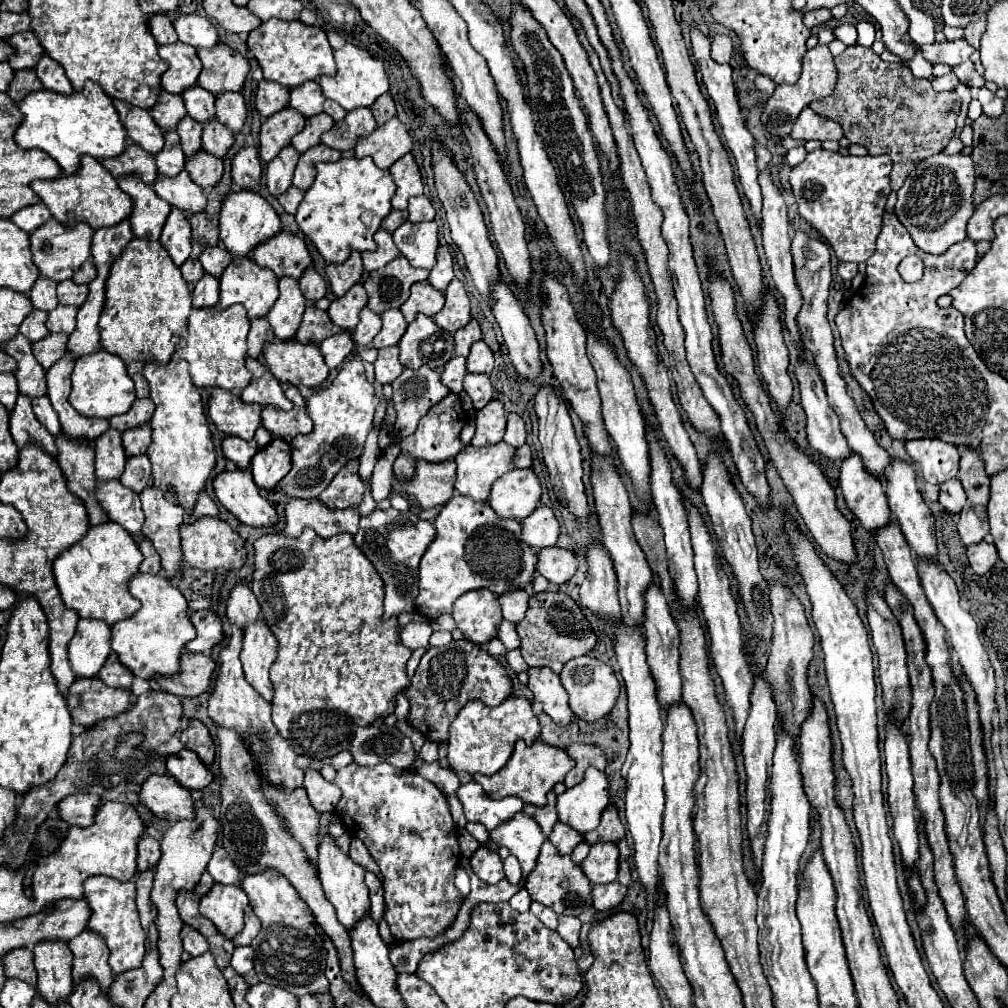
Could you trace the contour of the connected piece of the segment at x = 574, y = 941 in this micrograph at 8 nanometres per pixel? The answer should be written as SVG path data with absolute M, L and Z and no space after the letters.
M560 915L558 917L558 933L566 939L566 943L570 945L570 947L578 947L580 945L580 941L578 941L578 935L580 935L580 927L582 927L582 923L580 923L580 919L578 917L568 917L568 915Z

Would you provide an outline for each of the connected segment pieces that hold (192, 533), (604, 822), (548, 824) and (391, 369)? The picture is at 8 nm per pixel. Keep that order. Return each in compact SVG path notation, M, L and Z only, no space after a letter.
M200 493L198 503L196 503L194 513L192 513L194 523L186 523L180 527L184 561L188 563L188 567L196 567L196 569L204 569L204 571L214 571L214 569L234 571L246 563L244 541L226 521L214 519L214 517L218 517L218 513L220 511L218 511L216 503L206 493Z
M608 805L606 811L602 813L600 825L594 831L586 833L584 839L594 845L598 841L620 841L624 835L626 835L626 829L624 829L624 825L622 825L622 821L618 817L616 805Z
M550 791L548 793L548 803L544 807L534 807L534 805L524 805L524 813L530 815L540 827L544 837L550 835L554 823L558 821L558 813L556 813L556 793Z
M384 347L378 351L378 359L374 363L376 369L376 381L380 385L392 383L402 371L402 363L398 361L398 347Z

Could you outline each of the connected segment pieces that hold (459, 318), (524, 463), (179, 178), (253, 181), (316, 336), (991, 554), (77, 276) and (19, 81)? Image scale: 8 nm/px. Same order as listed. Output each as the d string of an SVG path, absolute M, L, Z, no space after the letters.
M454 279L446 289L446 305L440 313L434 315L434 321L448 333L456 333L456 329L462 329L470 315L470 299L466 295L466 289L460 279Z
M522 445L516 449L516 455L514 455L514 467L532 467L532 453L530 453L530 447L528 445Z
M186 169L178 173L176 177L164 177L160 175L158 181L152 187L156 195L164 201L168 201L172 207L180 211L190 211L190 213L200 213L206 207L206 195L204 189L200 189Z
M244 147L232 161L232 179L238 187L256 189L262 179L262 163L254 147Z
M308 305L306 311L304 311L304 317L302 317L302 325L300 325L298 333L296 333L296 339L300 343L320 345L326 337L336 335L340 331L342 329L334 327L334 323L330 321L330 317L328 317L326 311L320 311L318 307Z
M980 541L980 543L974 543L968 547L968 559L970 559L972 569L978 575L984 575L998 561L998 551L994 549L992 543Z
M88 259L88 261L74 273L72 279L74 279L76 283L90 283L94 277L96 277L96 267L94 267L92 259Z
M24 69L24 71L16 71L14 81L8 89L8 95L14 97L14 101L22 101L22 97L26 97L26 93L32 91L40 91L44 85L38 81L38 75L34 73L34 69Z

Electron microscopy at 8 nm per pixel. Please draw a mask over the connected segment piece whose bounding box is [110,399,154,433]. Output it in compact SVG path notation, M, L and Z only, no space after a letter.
M138 399L138 401L134 401L134 405L130 407L128 413L112 417L110 427L118 429L122 433L122 431L128 431L128 429L148 423L152 419L152 413L154 413L154 403L150 399Z

